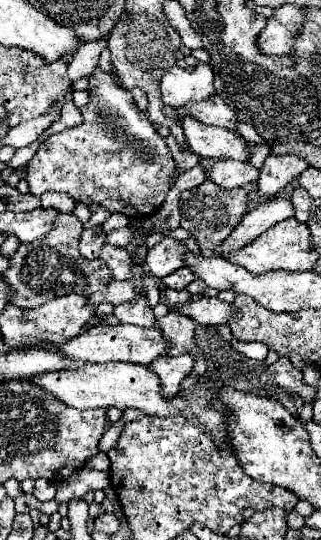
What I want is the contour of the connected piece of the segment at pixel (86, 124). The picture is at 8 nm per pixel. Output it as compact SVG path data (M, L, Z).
M95 67L93 73L87 75L87 81L89 105L81 109L83 123L79 127L67 129L67 133L55 133L41 143L35 157L31 159L31 165L27 165L29 191L37 197L47 191L65 191L75 201L89 205L91 211L103 205L107 211L123 213L129 219L137 219L139 215L151 215L163 205L165 195L173 185L173 179L177 177L177 163L173 161L165 139L147 119L147 113L135 105L129 91L115 83L111 73L105 73L101 67Z

